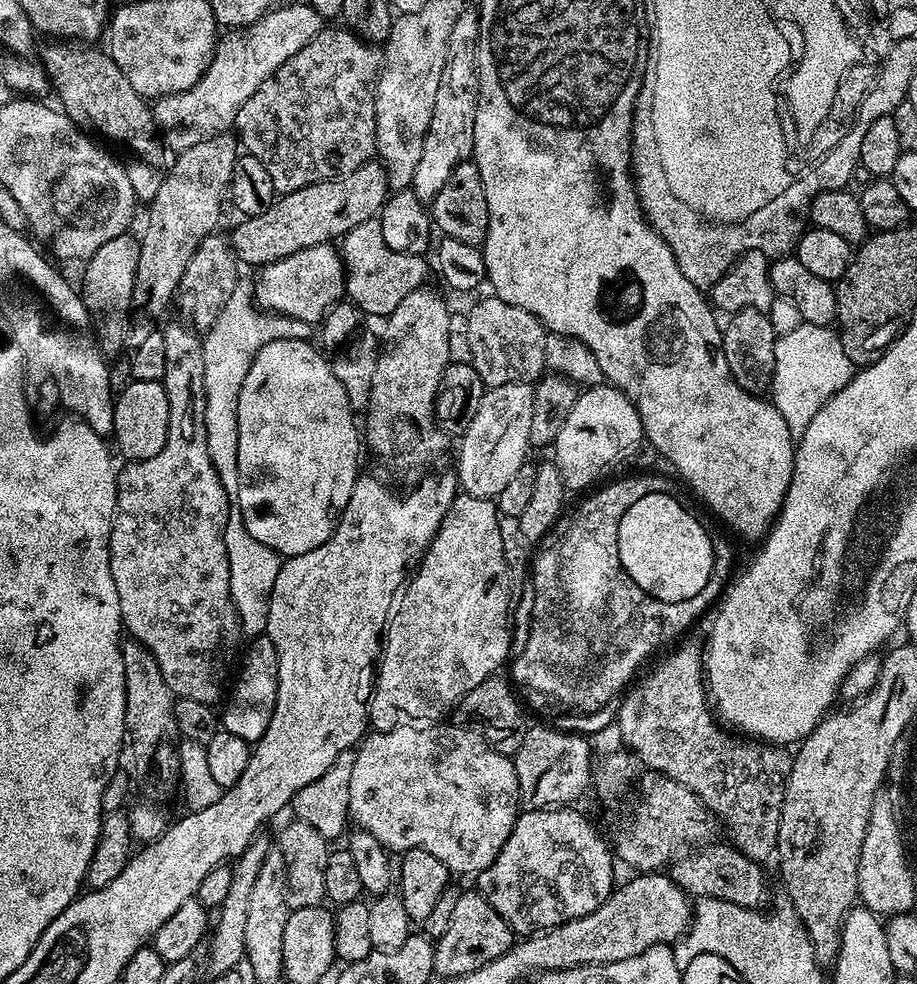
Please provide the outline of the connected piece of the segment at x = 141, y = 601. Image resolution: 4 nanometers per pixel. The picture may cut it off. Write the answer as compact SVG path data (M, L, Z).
M187 323L172 324L163 329L164 345L166 346L166 374L162 381L166 390L166 402L168 403L168 433L166 434L166 446L154 454L149 460L134 460L125 463L119 469L116 478L116 514L112 518L112 533L108 543L110 554L110 574L114 578L114 586L118 590L118 602L120 603L120 618L122 628L128 632L133 641L141 644L158 662L158 670L162 670L162 678L166 678L166 686L170 686L173 697L215 705L220 695L226 692L226 685L234 672L234 665L241 651L242 629L240 627L240 615L230 594L230 558L226 552L224 541L224 527L228 521L228 505L230 503L226 490L214 470L214 462L210 462L210 446L206 446L206 362L204 361L204 341L201 333Z

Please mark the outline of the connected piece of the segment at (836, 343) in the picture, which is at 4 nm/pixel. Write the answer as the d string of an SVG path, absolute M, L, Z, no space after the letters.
M800 324L776 341L770 400L775 404L793 437L804 435L818 410L829 398L852 380L854 365L842 350L839 335L831 327Z

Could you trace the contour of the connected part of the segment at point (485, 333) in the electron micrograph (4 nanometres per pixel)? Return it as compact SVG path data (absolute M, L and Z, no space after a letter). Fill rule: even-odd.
M499 298L480 300L472 309L466 312L468 318L468 333L470 334L470 363L478 370L482 382L488 388L497 388L503 384L517 383L521 378L528 378L532 368L545 367L544 362L544 337L546 329L532 312L522 310L510 302Z

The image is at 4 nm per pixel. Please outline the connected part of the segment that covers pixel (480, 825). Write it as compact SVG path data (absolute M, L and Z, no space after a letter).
M405 722L388 732L373 731L365 735L355 749L349 817L357 820L360 823L357 825L363 831L374 834L374 838L378 838L378 842L382 842L393 853L403 854L412 848L425 848L453 873L479 874L498 858L512 834L521 811L522 781L516 775L515 763L474 729L455 728L452 724L437 732L431 732L428 728L431 727Z

